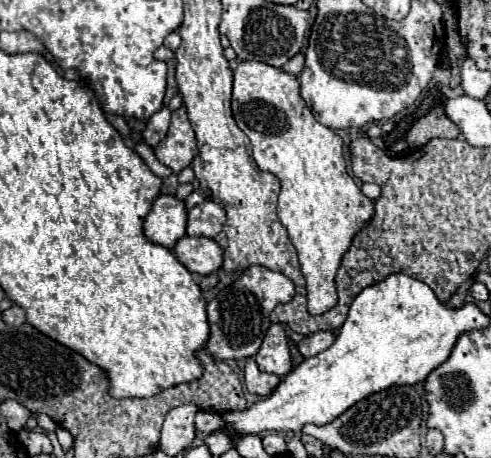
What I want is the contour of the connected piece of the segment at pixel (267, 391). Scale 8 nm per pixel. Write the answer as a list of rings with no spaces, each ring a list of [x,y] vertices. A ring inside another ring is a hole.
[[[248,358],[246,368],[244,368],[244,378],[246,378],[248,392],[258,394],[258,396],[270,396],[272,390],[280,384],[280,378],[278,376],[260,372],[260,368],[254,362],[254,358]]]

